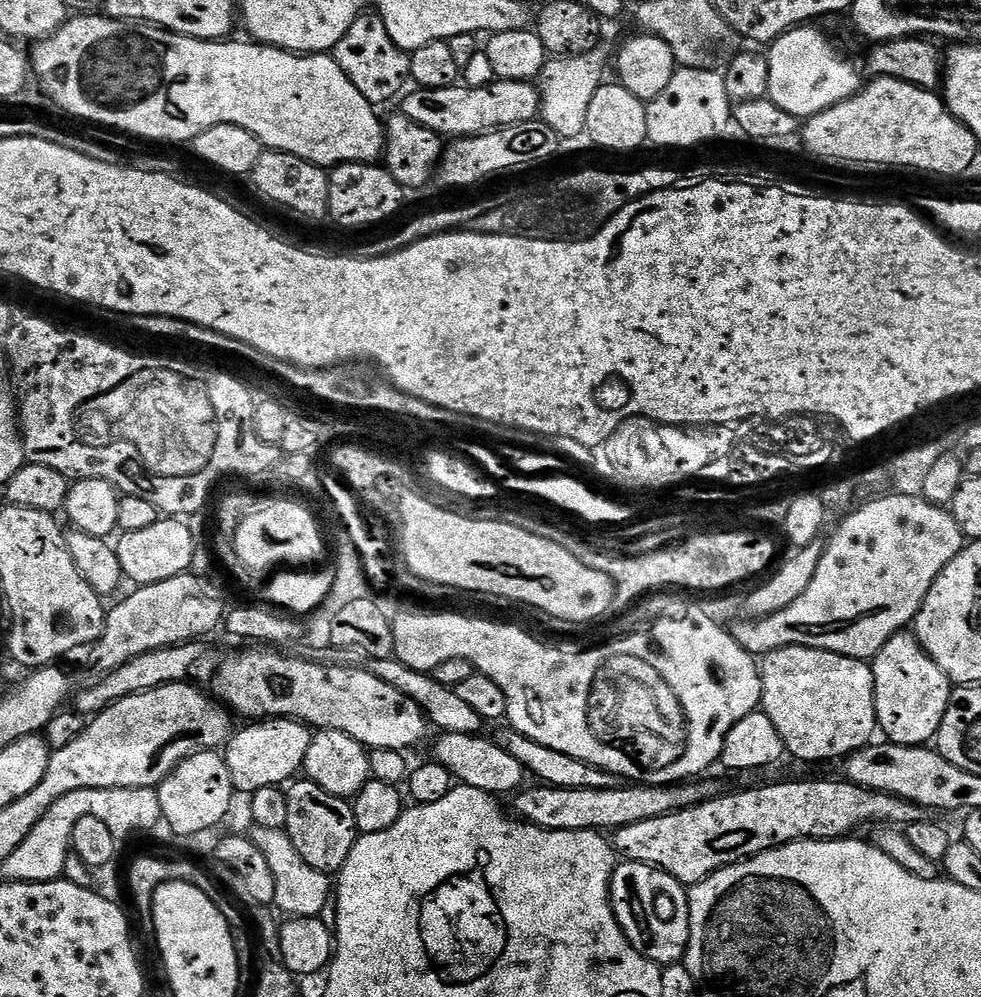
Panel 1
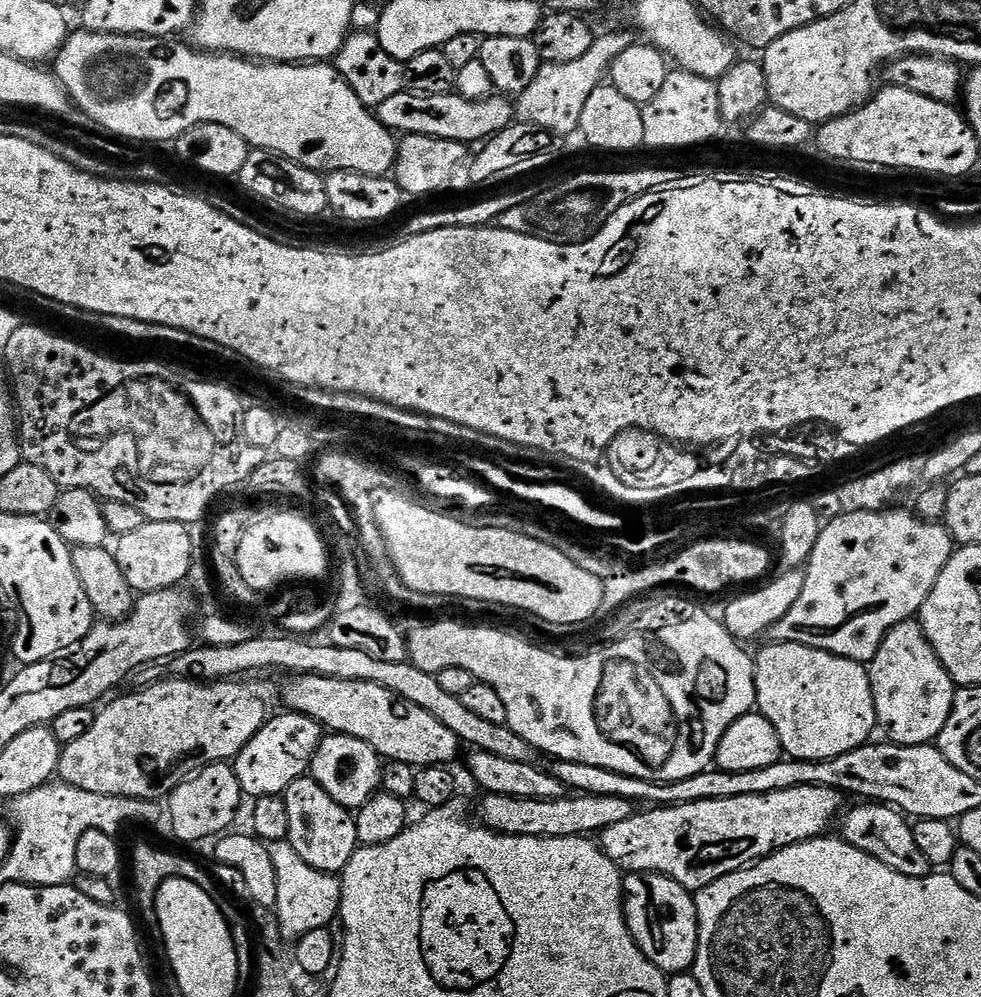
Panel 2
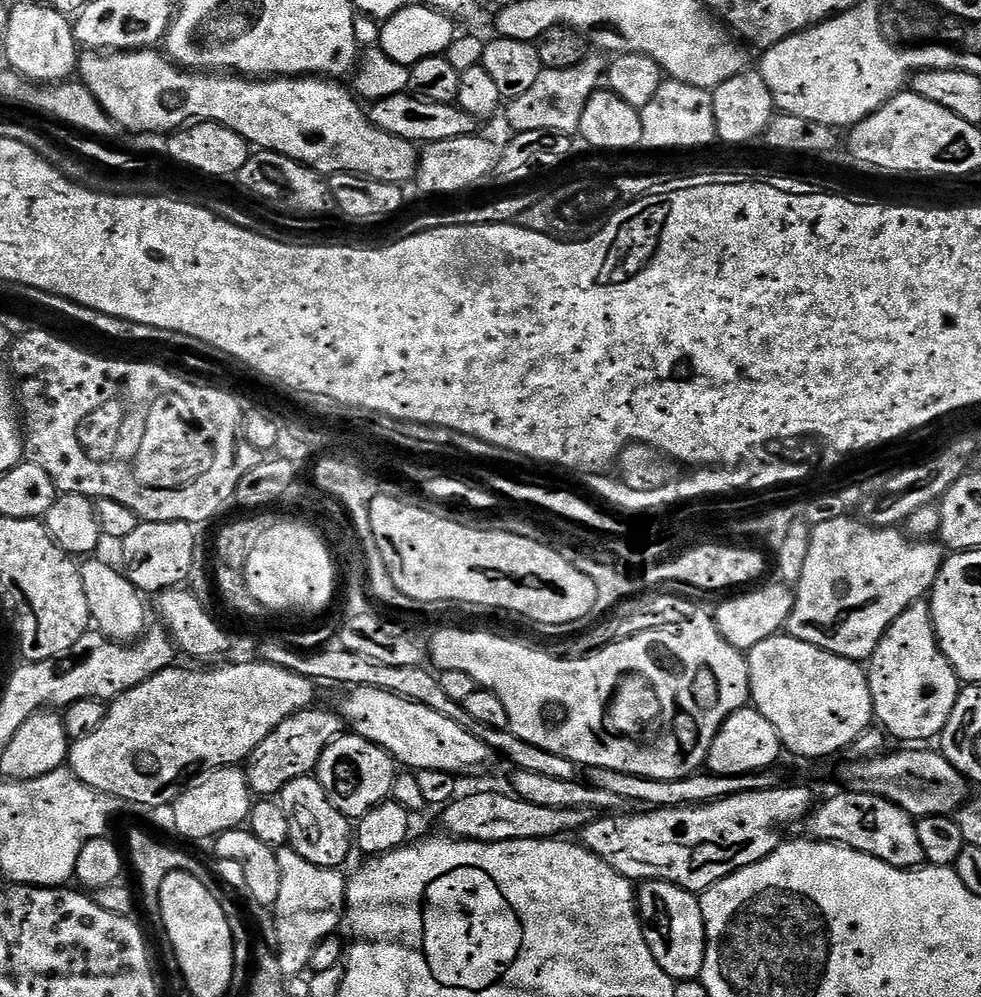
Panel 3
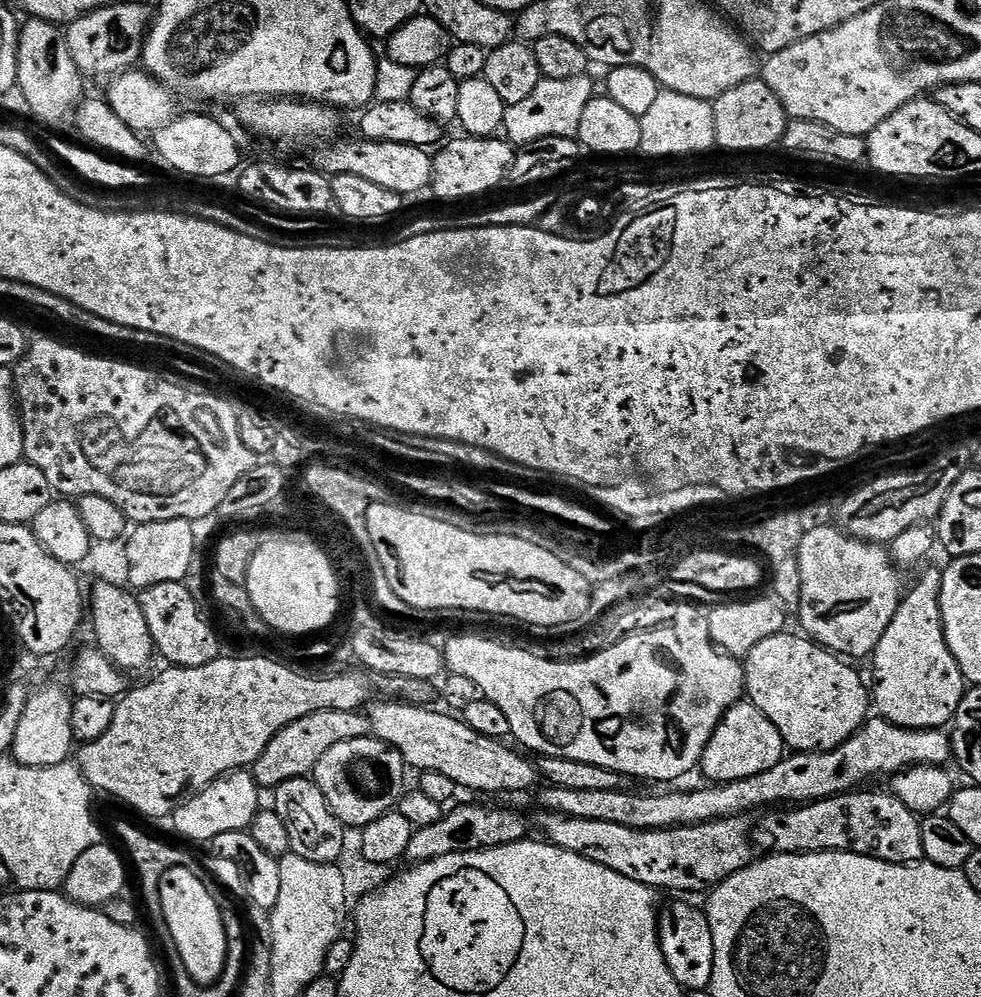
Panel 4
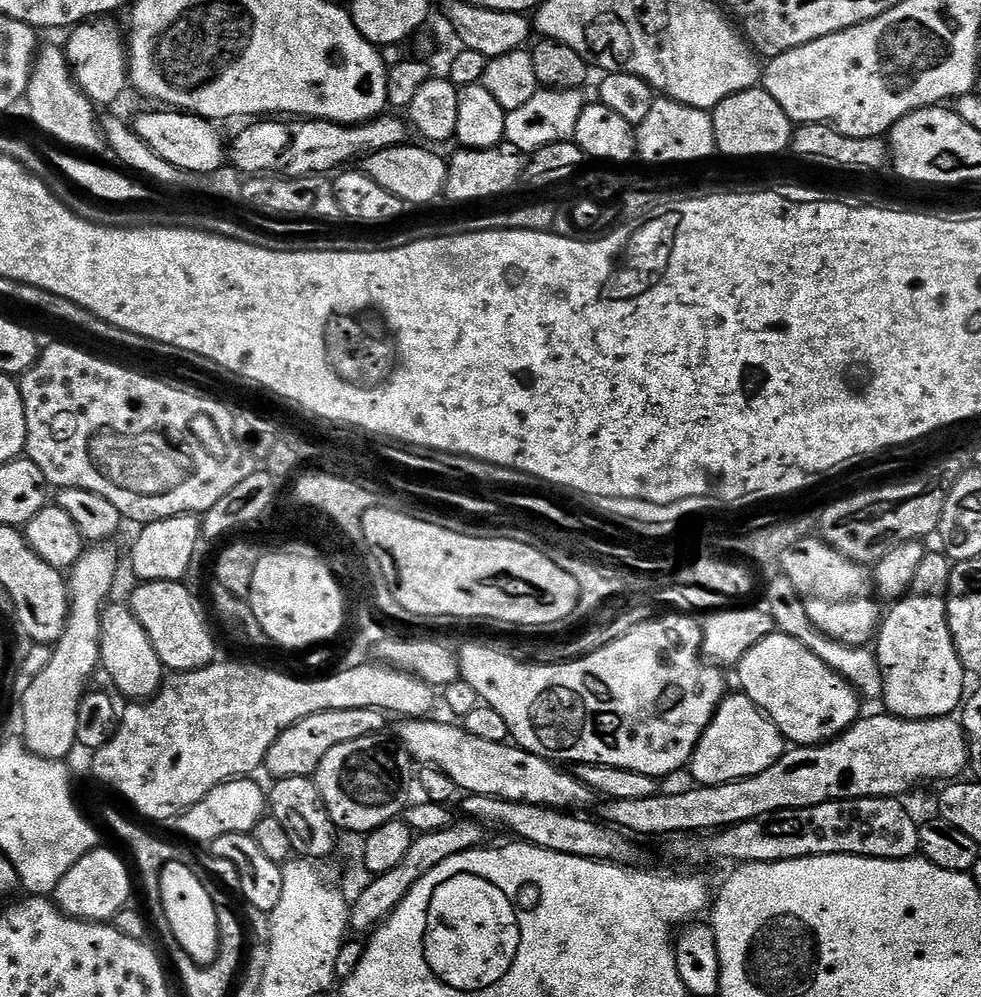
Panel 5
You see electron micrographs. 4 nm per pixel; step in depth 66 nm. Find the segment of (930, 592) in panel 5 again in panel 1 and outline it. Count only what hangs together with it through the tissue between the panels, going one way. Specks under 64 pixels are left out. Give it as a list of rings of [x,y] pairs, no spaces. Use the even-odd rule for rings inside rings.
[[[905,630],[894,634],[894,638],[878,650],[870,663],[874,674],[874,702],[879,731],[885,732],[891,743],[911,748],[935,741],[954,691],[952,681],[940,669],[938,662],[926,654],[911,631]]]

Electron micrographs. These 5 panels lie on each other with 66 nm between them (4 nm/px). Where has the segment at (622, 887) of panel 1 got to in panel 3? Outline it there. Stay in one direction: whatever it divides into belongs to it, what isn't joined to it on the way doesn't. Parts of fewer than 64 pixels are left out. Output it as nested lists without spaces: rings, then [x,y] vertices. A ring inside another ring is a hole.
[[[645,880],[636,893],[636,906],[640,910],[640,926],[644,931],[646,946],[650,946],[650,954],[654,954],[658,966],[662,966],[662,970],[666,970],[674,981],[699,980],[702,962],[706,958],[706,922],[702,922],[699,895],[665,880]]]

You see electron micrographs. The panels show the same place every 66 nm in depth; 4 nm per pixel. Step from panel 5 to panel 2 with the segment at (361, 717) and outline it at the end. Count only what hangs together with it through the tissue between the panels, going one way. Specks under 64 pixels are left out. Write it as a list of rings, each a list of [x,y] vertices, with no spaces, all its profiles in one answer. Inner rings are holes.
[[[291,710],[281,713],[281,716],[269,716],[262,730],[258,730],[258,734],[254,734],[254,738],[242,746],[235,758],[238,786],[245,797],[283,796],[287,788],[294,786],[294,782],[309,775],[314,754],[324,741],[326,729],[314,718]]]

